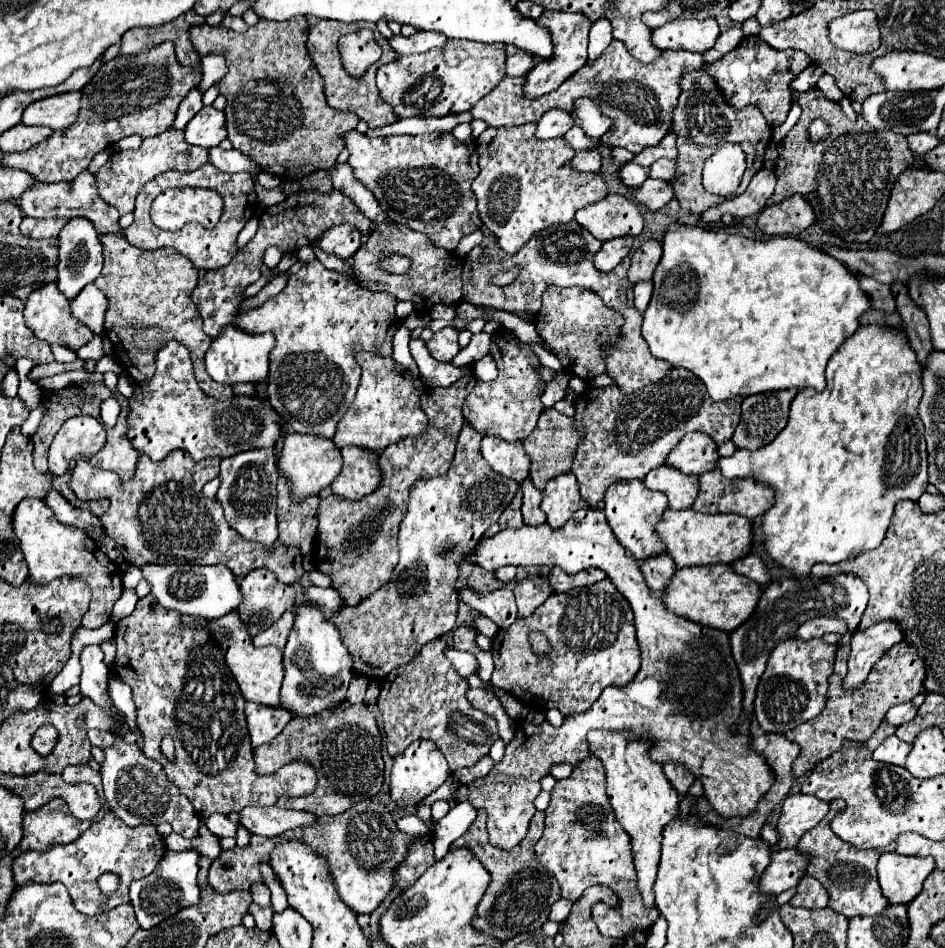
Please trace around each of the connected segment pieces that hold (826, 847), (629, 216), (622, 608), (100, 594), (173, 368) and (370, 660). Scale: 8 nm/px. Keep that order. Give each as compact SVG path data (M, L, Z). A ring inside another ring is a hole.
M833 800L829 802L829 812L827 816L809 832L803 834L803 838L797 844L797 852L803 852L803 856L807 856L807 868L805 874L817 878L829 892L829 906L847 916L875 916L879 912L883 912L889 902L883 898L879 882L877 882L877 860L879 860L879 852L869 848L869 850L861 850L855 848L847 842L843 842L839 836L835 836L829 828L831 818L845 808L843 800Z
M607 194L603 200L577 210L575 220L601 242L627 234L637 236L643 230L639 206L621 194Z
M609 578L593 586L569 590L565 594L553 594L531 616L515 620L507 630L499 630L493 642L493 660L495 660L495 670L491 676L493 686L511 692L519 700L525 698L531 706L537 706L541 710L557 708L563 716L583 712L601 696L601 692L607 686L627 686L639 672L641 650L635 636L633 610ZM533 630L543 632L543 636L547 636L551 644L551 652L545 658L535 656L535 652L531 652L529 634Z
M27 498L17 504L13 516L13 530L15 536L21 540L21 552L29 566L31 582L47 584L59 576L75 576L87 582L87 586L93 592L93 600L89 604L87 614L83 616L83 626L99 628L101 624L109 622L113 604L119 600L123 592L123 584L115 564L107 560L107 556L103 556L93 538L89 538L81 528L59 524L51 508L47 508L47 504L39 498Z
M169 342L157 352L157 372L149 382L137 384L131 396L129 412L129 440L135 450L147 454L151 460L163 460L171 450L181 448L191 454L195 462L203 458L227 458L243 450L273 448L275 440L285 434L283 422L267 400L261 396L233 396L229 406L213 406L213 398L199 390L193 374L189 352L179 342Z
M467 424L459 434L457 452L449 472L441 478L415 482L409 498L409 510L399 528L399 562L393 570L391 580L359 606L341 608L331 616L331 624L335 624L335 628L339 630L341 640L353 658L353 668L357 674L363 674L371 680L385 680L395 668L419 656L421 648L427 642L441 638L443 634L455 628L457 618L455 582L459 578L459 564L465 562L467 552L475 548L475 544L483 538L485 530L499 520L501 512L507 508L507 504L513 500L519 488L515 480L501 478L501 474L493 472L489 464L485 464L479 452L481 438L483 436ZM443 548L451 548L451 552L441 554Z

